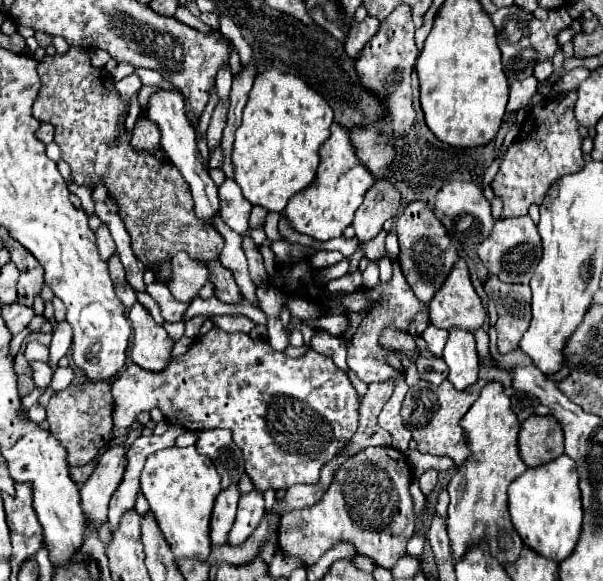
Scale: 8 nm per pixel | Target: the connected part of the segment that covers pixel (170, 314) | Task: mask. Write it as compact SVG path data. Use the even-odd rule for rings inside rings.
M154 282L154 284L148 284L146 286L146 292L158 302L158 306L162 310L162 318L166 322L178 322L178 320L182 320L182 314L188 308L188 304L178 302L166 286Z

